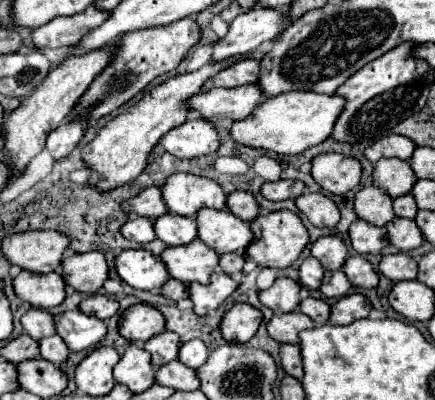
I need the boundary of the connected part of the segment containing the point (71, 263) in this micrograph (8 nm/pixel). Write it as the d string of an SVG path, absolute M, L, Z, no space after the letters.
M102 252L72 254L62 260L64 280L78 292L96 294L108 278L108 264Z

